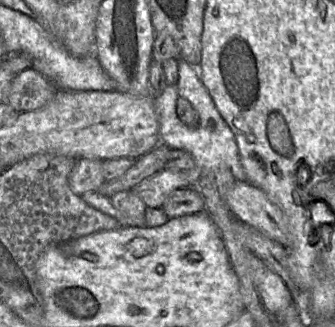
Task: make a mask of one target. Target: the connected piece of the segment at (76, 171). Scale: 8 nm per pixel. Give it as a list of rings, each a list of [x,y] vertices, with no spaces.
[[[87,158],[76,160],[68,179],[70,189],[78,196],[98,191],[105,181],[102,160]]]

